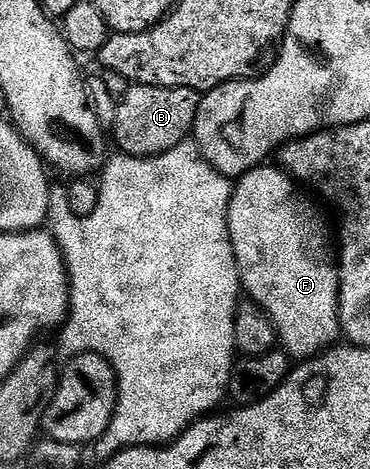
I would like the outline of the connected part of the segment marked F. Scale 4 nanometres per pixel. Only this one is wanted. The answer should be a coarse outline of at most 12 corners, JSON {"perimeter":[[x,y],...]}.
{"perimeter":[[280,167],[236,181],[242,289],[284,351],[342,335],[324,214]]}

